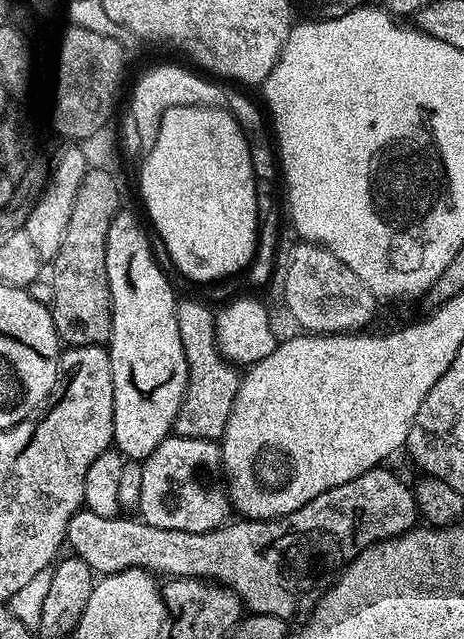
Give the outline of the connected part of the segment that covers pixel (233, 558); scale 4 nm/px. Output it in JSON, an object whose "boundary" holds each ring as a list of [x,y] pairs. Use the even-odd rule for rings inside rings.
{"boundary":[[[386,469],[369,470],[356,476],[356,480],[348,480],[348,484],[340,484],[316,496],[316,500],[308,500],[310,510],[302,507],[302,514],[297,514],[300,508],[296,508],[296,512],[282,518],[230,520],[208,532],[176,532],[172,528],[156,528],[134,516],[96,516],[96,512],[83,508],[68,520],[65,545],[71,546],[76,557],[99,575],[121,570],[149,570],[155,576],[205,578],[233,590],[250,614],[286,619],[290,606],[282,604],[282,572],[274,546],[276,538],[290,530],[298,532],[318,526],[340,534],[356,532],[356,542],[362,544],[358,548],[359,554],[374,542],[415,529],[417,522],[414,521],[419,521],[420,515],[413,489]],[[320,512],[324,514],[322,520],[318,518]]]}

